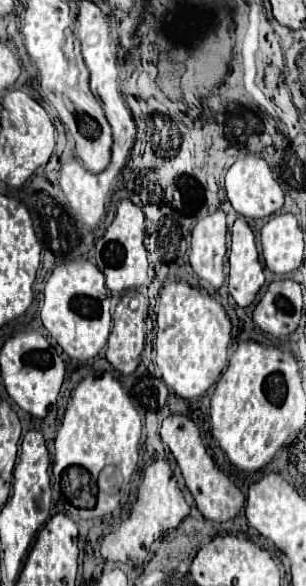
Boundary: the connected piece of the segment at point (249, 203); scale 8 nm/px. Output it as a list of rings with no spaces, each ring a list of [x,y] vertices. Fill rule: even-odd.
[[[246,155],[246,157],[238,159],[226,171],[224,187],[226,187],[228,201],[232,203],[234,211],[238,215],[242,215],[242,217],[250,217],[250,219],[268,217],[272,213],[276,213],[282,207],[282,203],[284,203],[284,193],[282,193],[280,185],[274,181],[268,163],[260,155]]]

